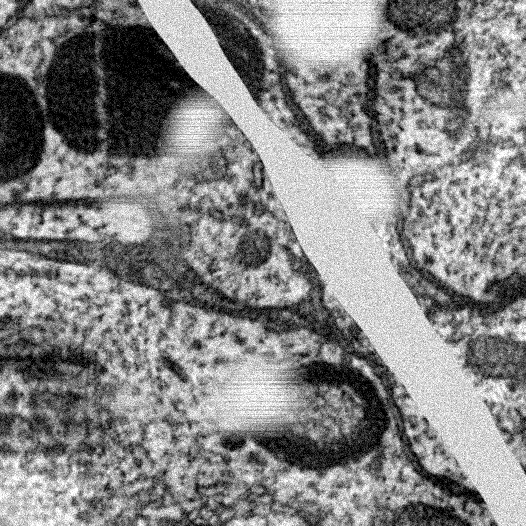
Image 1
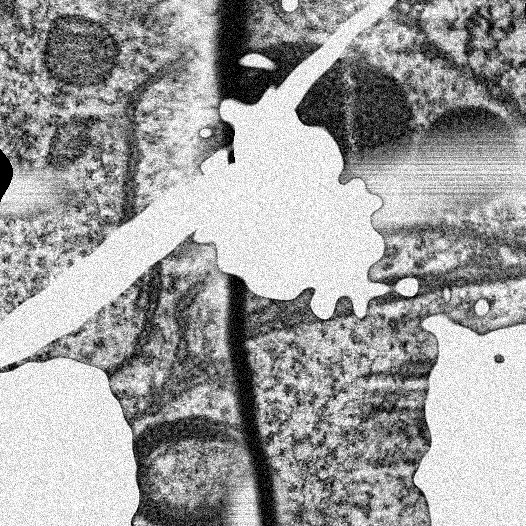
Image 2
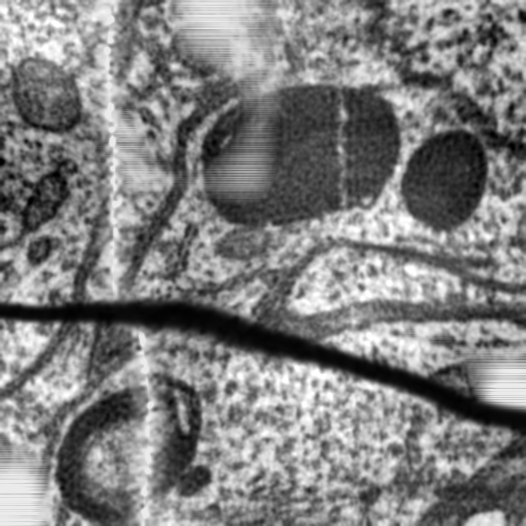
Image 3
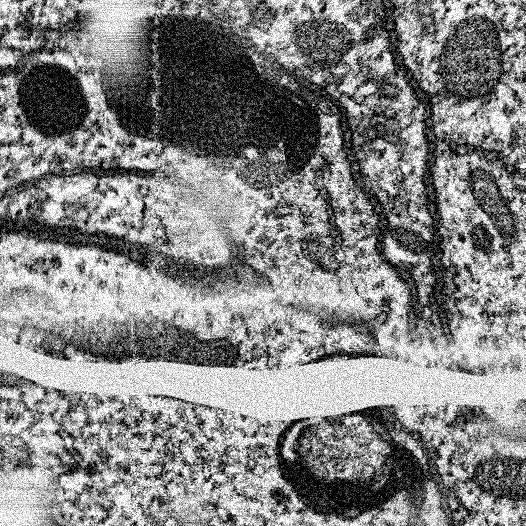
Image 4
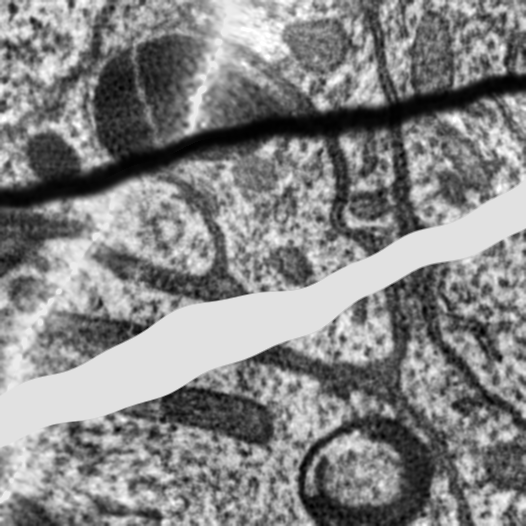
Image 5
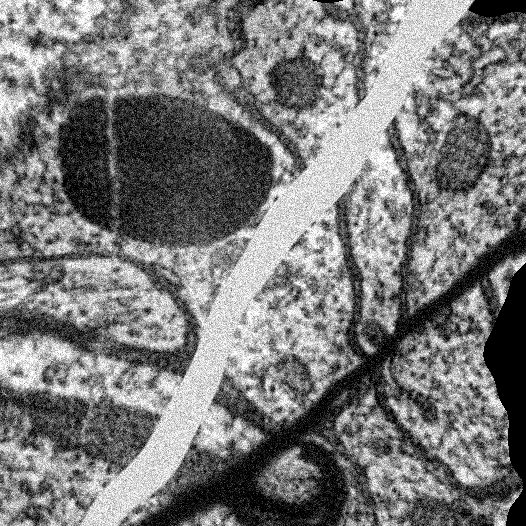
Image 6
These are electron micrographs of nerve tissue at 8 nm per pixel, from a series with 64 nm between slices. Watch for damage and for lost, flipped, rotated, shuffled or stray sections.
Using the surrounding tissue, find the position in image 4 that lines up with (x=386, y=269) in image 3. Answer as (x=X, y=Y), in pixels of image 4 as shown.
(x=114, y=197)

